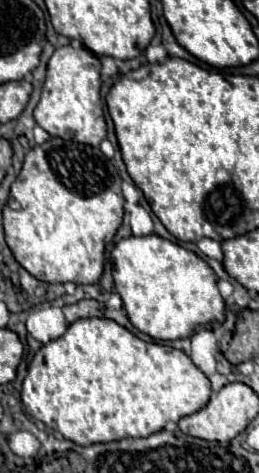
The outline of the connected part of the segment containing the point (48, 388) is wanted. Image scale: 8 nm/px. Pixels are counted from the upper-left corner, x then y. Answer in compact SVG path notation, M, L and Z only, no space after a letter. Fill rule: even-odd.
M105 317L69 325L67 333L43 345L21 389L23 409L65 439L87 447L125 437L149 437L169 421L179 421L207 405L209 379L179 349L147 343Z

